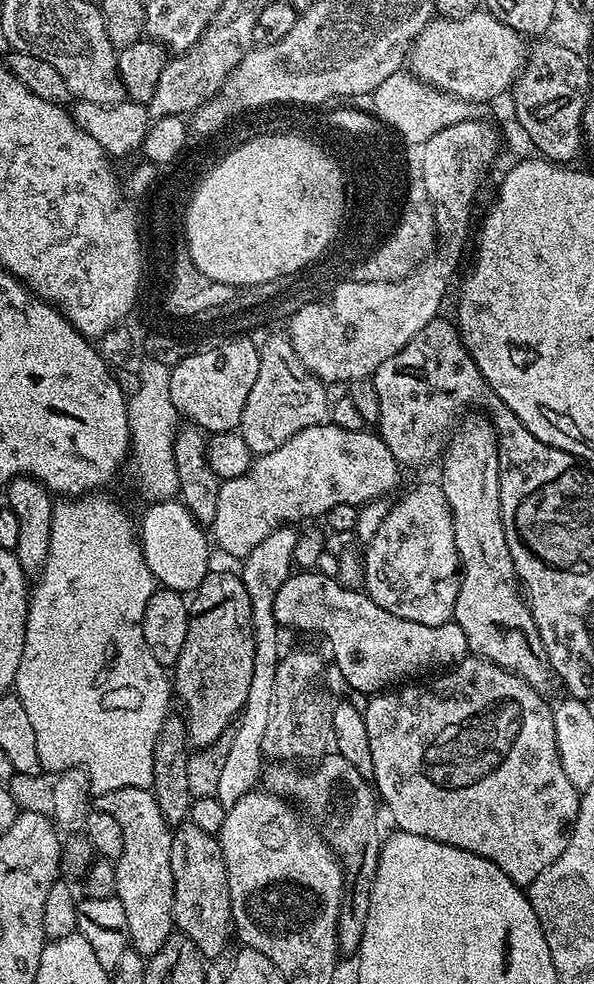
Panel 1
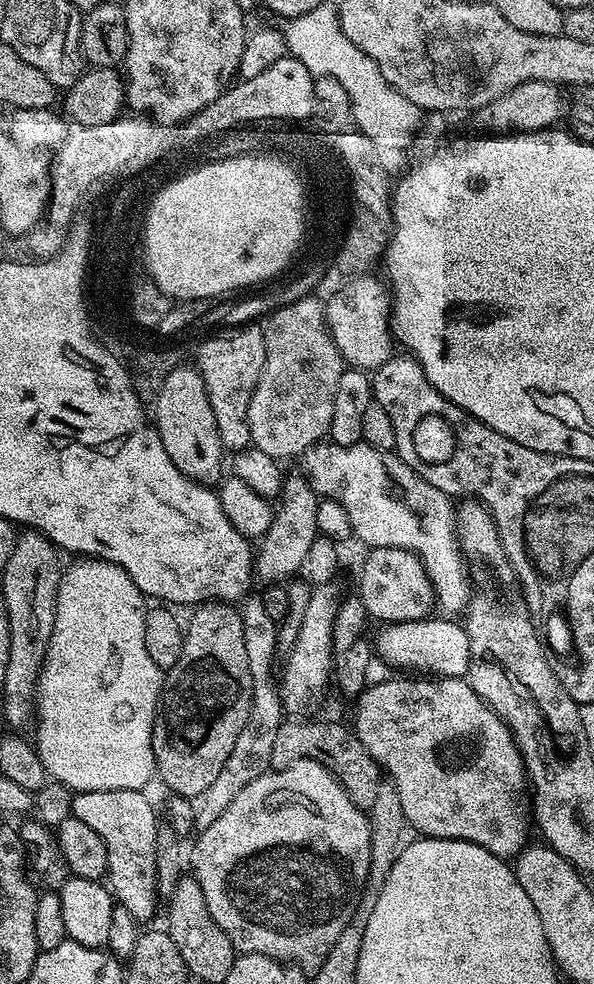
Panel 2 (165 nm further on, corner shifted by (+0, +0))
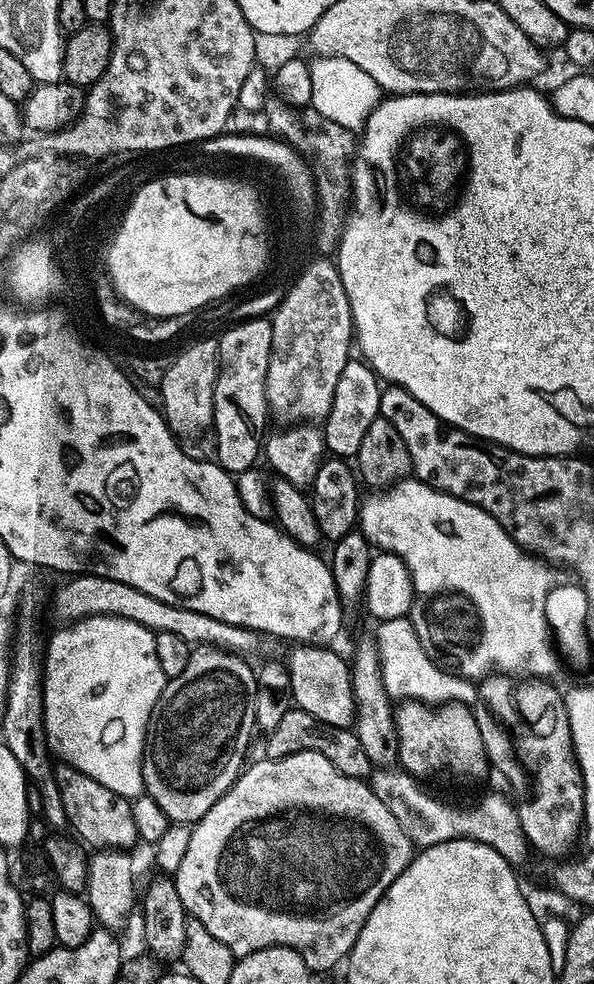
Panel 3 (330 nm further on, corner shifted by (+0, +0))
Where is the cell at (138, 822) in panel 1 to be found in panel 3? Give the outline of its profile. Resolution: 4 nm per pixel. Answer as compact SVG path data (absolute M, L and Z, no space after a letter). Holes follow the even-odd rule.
M57 763L55 769L58 794L62 794L62 806L66 810L68 828L76 831L81 836L79 839L89 849L128 850L131 849L132 843L137 843L138 837L132 817L132 800L129 797L114 794L114 790L106 790L106 786L102 786L102 782L94 782L94 778L82 774L69 764Z

